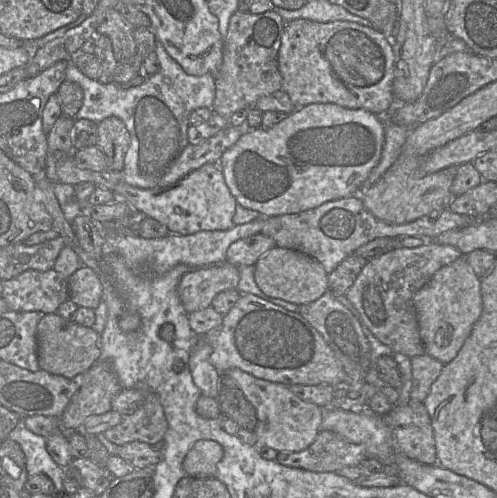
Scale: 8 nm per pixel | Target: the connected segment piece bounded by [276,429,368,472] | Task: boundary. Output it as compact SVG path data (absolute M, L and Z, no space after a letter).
M321 429L307 448L298 452L280 451L276 460L285 466L313 472L336 472L346 466L359 465L366 457L363 445Z

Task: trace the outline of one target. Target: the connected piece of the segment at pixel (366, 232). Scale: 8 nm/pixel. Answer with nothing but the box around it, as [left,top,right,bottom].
[261,195,476,274]

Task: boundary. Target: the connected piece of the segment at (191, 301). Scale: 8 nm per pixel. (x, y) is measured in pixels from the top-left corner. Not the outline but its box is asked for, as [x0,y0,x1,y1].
[178,263,239,313]

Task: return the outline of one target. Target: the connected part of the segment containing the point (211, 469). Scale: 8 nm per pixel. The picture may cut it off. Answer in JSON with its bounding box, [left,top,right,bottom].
[183,439,224,478]

